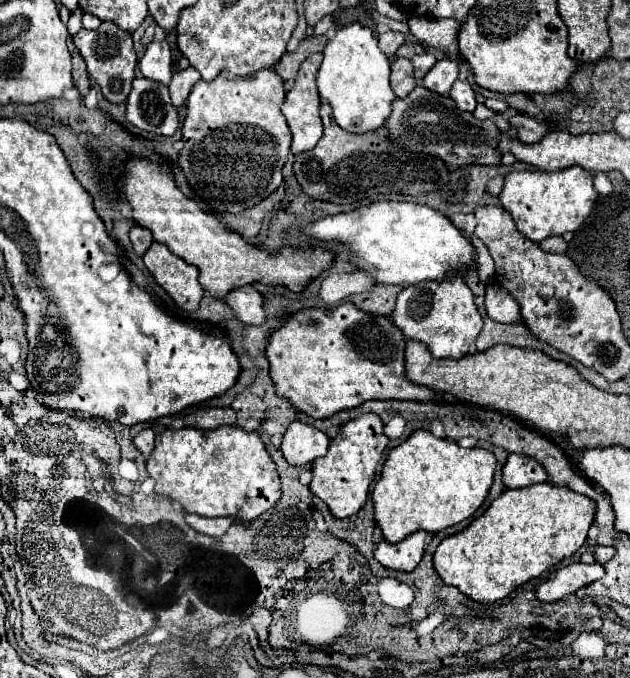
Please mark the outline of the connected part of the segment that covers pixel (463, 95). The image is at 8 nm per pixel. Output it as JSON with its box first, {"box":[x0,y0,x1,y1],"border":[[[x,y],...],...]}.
{"box":[450,79,476,113],"border":[[[458,79],[458,81],[454,83],[452,91],[450,91],[450,97],[454,99],[454,103],[456,103],[456,107],[458,107],[460,111],[472,113],[472,111],[476,109],[476,95],[474,95],[474,91],[472,91],[472,87],[470,87],[468,81],[460,81],[460,79]]]}

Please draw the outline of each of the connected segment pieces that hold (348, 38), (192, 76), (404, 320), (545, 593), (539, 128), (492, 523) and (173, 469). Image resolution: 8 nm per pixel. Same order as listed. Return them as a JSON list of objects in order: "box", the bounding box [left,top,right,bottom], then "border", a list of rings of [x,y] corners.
[{"box":[318,23,396,133],"border":[[[352,23],[348,27],[340,27],[336,35],[328,41],[324,49],[324,61],[318,71],[318,91],[322,101],[326,101],[334,111],[334,121],[348,133],[368,133],[376,131],[384,125],[392,111],[392,101],[396,99],[390,87],[390,59],[380,51],[378,39],[372,35],[368,27],[360,23]]]},{"box":[170,67,200,107],"border":[[[194,67],[180,69],[180,71],[176,71],[172,75],[172,81],[170,81],[170,97],[172,97],[172,105],[174,107],[184,105],[184,101],[190,95],[190,89],[194,87],[196,81],[200,81],[200,73]]]},{"box":[392,273,482,359],"border":[[[458,273],[448,275],[444,281],[440,281],[440,285],[436,285],[436,281],[422,281],[404,287],[398,293],[392,321],[396,327],[402,329],[408,339],[422,341],[432,353],[432,357],[438,359],[464,357],[470,349],[470,343],[478,337],[482,329],[482,317],[476,309],[474,295]]]},{"box":[536,563,604,603],"border":[[[584,563],[566,565],[562,569],[558,569],[552,579],[548,579],[536,587],[536,599],[546,601],[546,603],[558,601],[566,595],[576,593],[580,587],[586,587],[600,577],[604,577],[602,565],[596,565],[596,563],[592,563],[592,565],[584,565]]]},{"box":[510,113,548,143],"border":[[[522,113],[510,117],[510,123],[516,127],[516,135],[522,143],[538,143],[548,133],[546,123],[538,123],[536,119]]]},{"box":[434,483,594,603],"border":[[[552,483],[506,489],[464,531],[440,541],[434,551],[434,569],[446,585],[458,587],[470,599],[494,603],[574,555],[586,543],[594,513],[592,499]]]},{"box":[146,427,280,525],"border":[[[184,427],[184,429],[166,429],[162,431],[158,437],[156,437],[156,447],[154,451],[150,453],[148,461],[146,461],[146,469],[148,469],[148,475],[156,481],[156,493],[164,495],[164,497],[170,497],[170,499],[176,499],[182,503],[182,507],[186,509],[186,513],[196,513],[196,515],[202,515],[202,517],[232,517],[234,521],[240,521],[242,525],[250,525],[258,515],[266,513],[270,507],[276,505],[276,501],[280,499],[280,477],[278,477],[278,471],[276,471],[276,465],[272,461],[272,457],[268,455],[262,439],[260,439],[260,433],[258,431],[242,431],[240,427],[218,427],[216,431],[200,431],[200,429],[190,429],[190,427]]]}]

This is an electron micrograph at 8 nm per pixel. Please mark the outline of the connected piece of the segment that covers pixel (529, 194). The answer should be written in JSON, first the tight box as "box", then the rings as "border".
{"box":[500,165,598,241],"border":[[[580,165],[562,171],[512,171],[506,175],[504,189],[500,193],[502,207],[512,215],[518,231],[532,241],[542,241],[550,235],[562,235],[576,231],[586,217],[594,211],[598,193],[592,185],[592,173]]]}

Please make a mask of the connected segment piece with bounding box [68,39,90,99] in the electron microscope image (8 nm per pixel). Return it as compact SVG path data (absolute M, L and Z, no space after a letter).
M72 39L68 41L68 49L72 53L72 61L74 61L74 69L72 69L72 79L74 79L74 85L76 89L80 91L80 97L84 99L86 93L90 91L90 83L88 83L88 73L84 69L84 61L80 57L80 53L76 53L76 47L72 45Z

